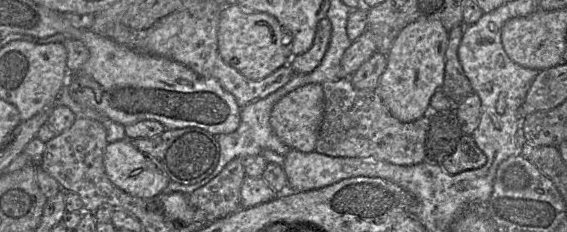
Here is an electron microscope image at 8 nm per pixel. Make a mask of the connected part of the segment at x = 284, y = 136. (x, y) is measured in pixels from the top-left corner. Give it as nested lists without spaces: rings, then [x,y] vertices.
[[[307,84],[296,88],[275,103],[269,123],[274,134],[290,149],[312,152],[323,120],[324,93],[321,84]]]

